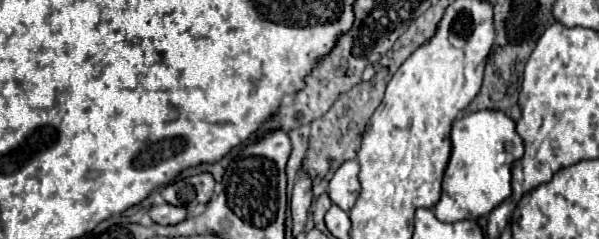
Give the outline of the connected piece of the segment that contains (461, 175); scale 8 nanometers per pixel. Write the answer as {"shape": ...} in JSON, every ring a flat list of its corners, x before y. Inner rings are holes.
{"shape":[[480,110,456,120,452,124,452,154,442,182,442,198,434,208,436,218,458,222,490,214,512,194,510,168,516,158,522,158,522,152,524,146,516,134,516,124,504,112]]}

